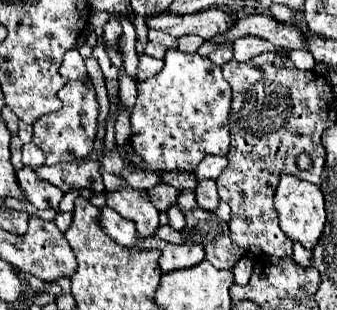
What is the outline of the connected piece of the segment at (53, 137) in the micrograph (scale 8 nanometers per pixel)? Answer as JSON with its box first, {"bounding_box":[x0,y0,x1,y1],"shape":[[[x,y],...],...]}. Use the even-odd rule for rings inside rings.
{"bounding_box":[34,81,98,165],"shape":[[[68,81],[60,91],[62,109],[56,113],[48,113],[34,123],[34,143],[44,151],[46,165],[66,163],[80,157],[86,157],[92,151],[92,143],[98,127],[98,101],[92,83]]]}

